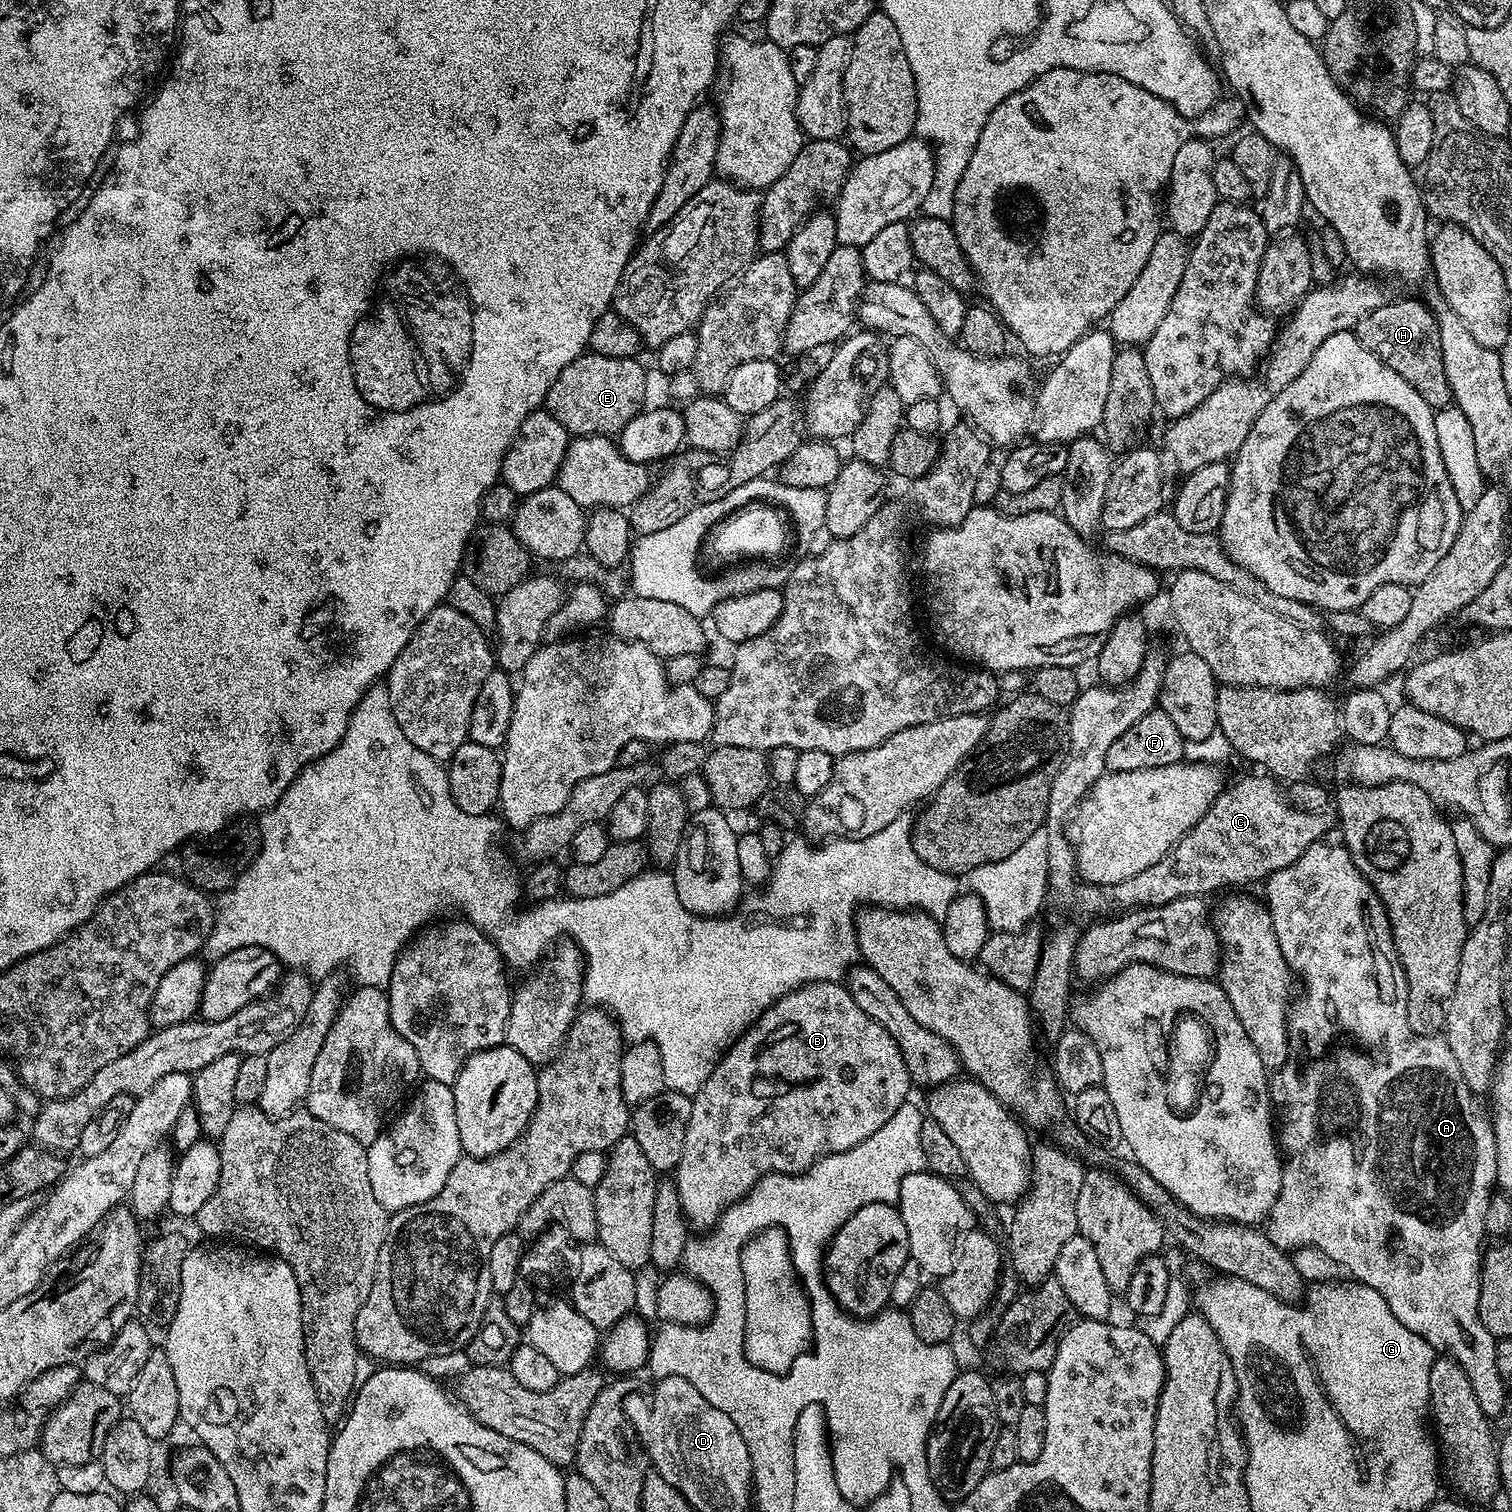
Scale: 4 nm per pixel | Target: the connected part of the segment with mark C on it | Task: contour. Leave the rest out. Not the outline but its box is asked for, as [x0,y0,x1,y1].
[1074,775,1334,918]

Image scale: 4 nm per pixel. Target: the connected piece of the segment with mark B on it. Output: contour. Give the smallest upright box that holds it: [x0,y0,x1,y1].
[674,980,913,1230]

